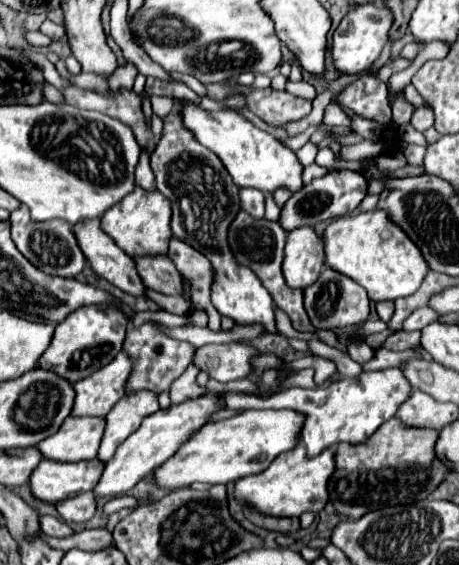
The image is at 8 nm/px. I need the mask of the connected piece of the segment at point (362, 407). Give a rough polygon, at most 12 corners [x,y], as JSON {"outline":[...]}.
{"outline":[[398,367],[268,399],[224,391],[250,409],[306,413],[308,455],[362,443],[412,387]]}

